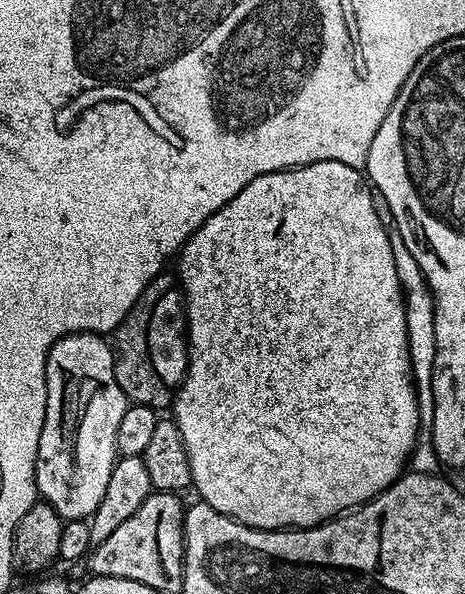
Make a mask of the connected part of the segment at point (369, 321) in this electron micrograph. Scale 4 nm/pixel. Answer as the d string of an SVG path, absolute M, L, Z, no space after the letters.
M324 160L324 161L323 161L323 162L314 162L314 164L301 164L301 165L299 165L299 166L298 166L298 167L297 167L297 168L285 168L285 169L283 169L283 171L281 171L281 172L268 172L268 173L267 173L267 174L263 174L263 175L262 175L262 176L260 176L260 177L259 177L259 178L255 178L255 179L254 179L254 180L252 180L252 181L251 181L251 182L247 182L247 186L243 186L243 190L239 190L239 194L235 194L235 198L231 198L231 202L227 202L227 203L226 203L226 204L224 204L224 205L223 205L223 207L221 207L221 208L220 208L220 209L219 209L219 210L215 210L215 214L211 214L211 218L207 218L207 219L206 219L206 220L205 220L205 221L204 221L204 222L203 222L203 226L199 226L199 230L195 230L195 231L194 231L194 232L193 232L193 234L192 234L192 236L190 236L190 238L189 238L189 240L188 240L188 242L187 242L187 243L186 243L186 244L185 244L185 247L184 247L184 248L182 248L182 249L181 249L181 251L180 251L180 253L179 253L179 259L181 259L181 261L179 261L179 262L178 262L178 264L177 264L177 272L178 272L178 274L179 274L179 275L181 275L181 280L180 280L180 278L179 278L179 287L180 287L180 289L181 289L181 291L182 291L182 293L183 293L183 299L184 299L184 301L185 301L185 326L186 326L186 329L187 329L187 339L188 339L188 342L189 342L189 365L188 365L188 366L187 366L187 370L186 370L186 371L185 371L185 381L184 381L184 382L182 382L182 384L181 384L181 387L180 387L180 388L178 388L178 389L176 389L176 392L175 392L175 395L174 395L174 396L173 396L173 397L172 397L172 403L171 403L171 411L172 411L172 410L173 410L173 412L171 412L171 419L172 419L172 420L173 420L173 421L174 421L174 422L175 422L175 423L177 423L177 429L178 429L178 430L179 430L179 434L180 434L180 435L181 435L181 437L182 437L182 438L183 438L183 446L184 446L184 447L185 447L185 453L186 453L186 454L187 454L187 458L188 458L188 459L189 459L189 465L190 465L190 466L191 466L191 484L192 484L192 487L193 487L193 488L194 488L194 489L195 489L195 488L196 488L196 487L197 487L197 492L198 492L198 494L199 494L199 495L201 495L201 496L198 496L198 497L200 497L200 499L201 499L201 500L202 500L202 501L203 501L203 502L204 502L204 503L205 503L205 504L206 504L206 505L207 505L207 506L211 506L211 507L212 507L212 508L214 508L214 509L215 509L215 510L219 510L219 514L227 514L227 515L228 515L228 516L229 516L229 517L230 517L230 518L232 518L232 519L233 519L233 520L238 520L238 521L239 521L239 523L240 523L240 524L245 524L245 525L246 525L246 526L248 526L248 527L249 527L249 528L267 528L267 529L270 529L270 530L272 530L272 529L275 529L275 528L313 528L313 527L314 527L314 526L316 526L316 525L317 525L317 524L324 524L324 523L325 523L325 521L326 521L326 520L332 520L332 519L333 519L333 517L334 517L334 516L340 516L340 515L342 515L342 514L344 514L344 513L346 513L346 512L348 512L348 511L350 511L350 510L352 510L352 509L354 509L354 508L356 508L356 507L358 507L358 506L360 506L360 505L363 505L363 504L365 504L365 503L366 503L366 502L368 502L368 500L374 500L374 498L376 498L376 496L378 496L378 495L379 495L379 493L381 493L381 492L382 492L382 491L383 491L383 490L387 490L387 489L388 489L388 488L389 488L389 487L391 487L391 485L392 485L392 484L393 484L393 483L395 483L395 481L396 481L396 480L398 480L398 479L399 479L399 478L400 478L400 477L401 477L401 476L402 476L402 475L403 475L403 473L404 473L404 472L405 472L405 471L406 471L406 468L407 468L407 465L408 465L408 464L409 464L409 463L410 463L410 460L411 460L411 457L412 457L412 454L413 454L413 449L414 449L414 448L416 448L416 447L417 447L417 442L418 442L418 439L419 439L419 433L417 433L417 431L419 431L419 430L420 430L420 428L421 428L421 416L423 416L423 409L422 409L422 408L421 408L421 407L420 407L420 406L418 406L418 405L417 405L417 386L416 386L416 383L415 383L415 381L414 381L414 378L413 378L413 363L411 363L411 362L410 362L410 360L409 360L409 335L408 335L408 334L407 334L407 322L406 322L406 321L405 321L405 293L404 293L404 292L402 292L402 290L401 290L401 283L400 283L400 282L399 282L399 274L398 274L398 273L397 273L397 271L396 271L396 270L395 270L395 254L391 254L391 242L390 242L390 241L389 241L389 233L390 233L390 229L389 229L389 228L388 228L388 227L387 227L387 224L386 224L386 228L385 228L385 224L384 224L384 222L383 222L383 221L381 221L381 216L380 216L380 214L379 214L379 213L377 213L377 204L376 204L376 203L377 203L377 204L378 204L378 201L377 201L377 200L376 200L376 199L375 199L375 196L374 196L374 193L373 193L373 192L372 192L372 191L371 191L371 188L370 188L370 185L369 185L369 184L368 184L368 183L367 183L367 180L366 180L366 177L365 177L365 176L364 176L364 175L362 175L362 173L361 173L361 172L360 172L360 171L358 171L358 169L355 169L355 168L352 168L352 167L351 167L351 166L347 166L347 165L346 165L346 164L344 164L344 163L343 163L343 162L331 162L331 161L330 161L330 160Z

